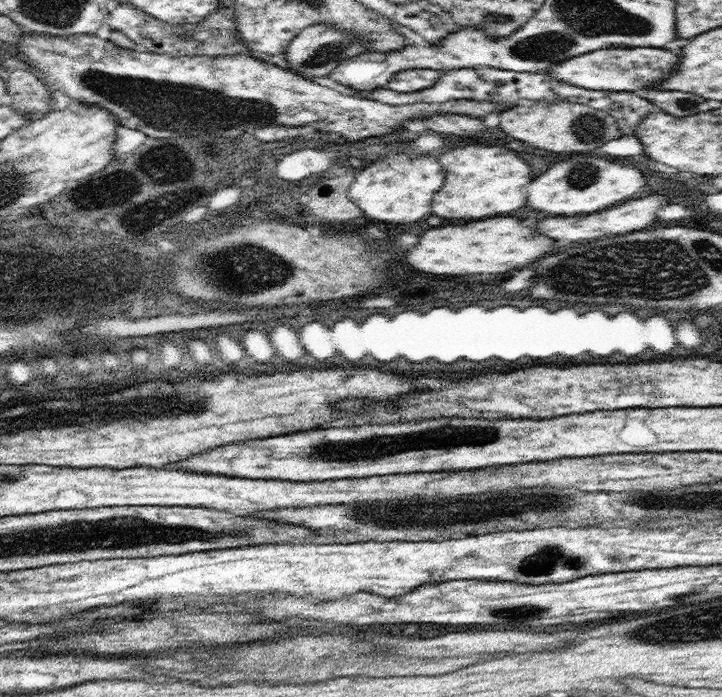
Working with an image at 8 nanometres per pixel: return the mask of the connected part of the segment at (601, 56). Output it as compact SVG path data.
M610 47L590 51L580 56L564 59L548 69L552 78L574 84L588 90L628 91L643 93L652 84L662 83L664 76L672 73L678 65L680 56L665 48L650 47Z

